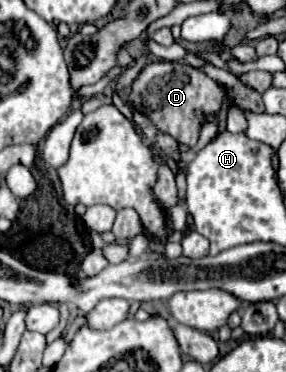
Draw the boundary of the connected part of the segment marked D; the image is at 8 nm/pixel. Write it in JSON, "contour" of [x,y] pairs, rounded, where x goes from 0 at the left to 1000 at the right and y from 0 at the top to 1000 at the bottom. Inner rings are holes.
{"contour":[[[542,167],[500,183],[500,194],[465,220],[451,258],[486,301],[514,301],[514,312],[542,323],[556,349],[598,360],[633,387],[682,392],[696,376],[703,306],[766,301],[787,242],[780,231],[759,231],[752,215],[640,167]]]}

